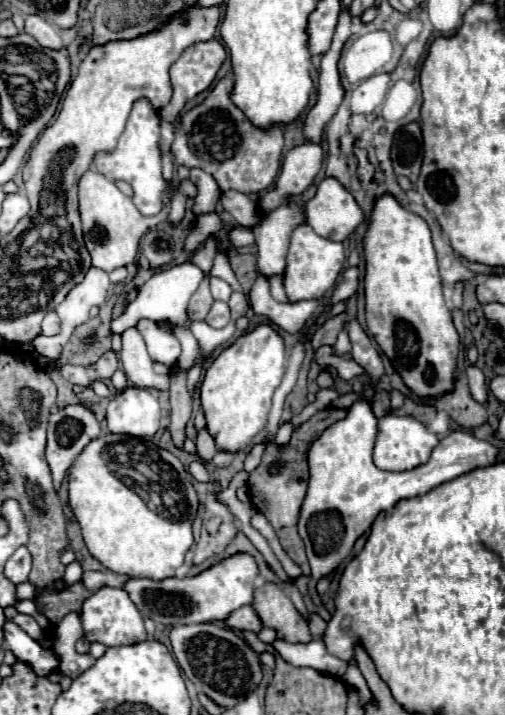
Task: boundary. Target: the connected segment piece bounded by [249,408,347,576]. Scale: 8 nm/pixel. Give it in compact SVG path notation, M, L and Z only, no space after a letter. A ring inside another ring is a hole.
M325 408L319 410L305 426L301 426L299 430L293 432L291 442L287 448L277 452L275 444L267 444L261 464L249 474L249 494L251 494L251 502L255 506L257 512L265 514L267 520L271 522L271 526L275 528L285 552L303 568L305 576L311 576L311 568L307 564L307 554L303 548L303 540L297 534L297 522L299 522L299 512L307 494L307 480L309 480L309 468L307 468L307 450L313 444L313 440L333 422L341 420L347 416L347 410L339 410L339 408Z

